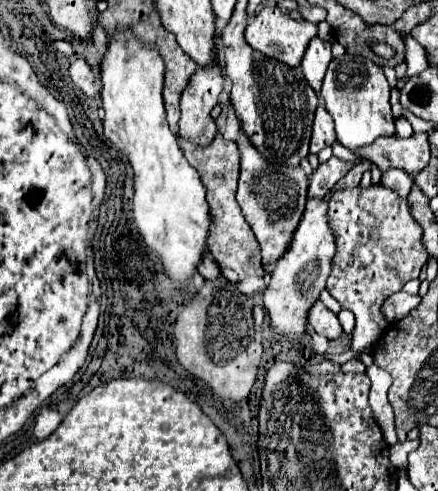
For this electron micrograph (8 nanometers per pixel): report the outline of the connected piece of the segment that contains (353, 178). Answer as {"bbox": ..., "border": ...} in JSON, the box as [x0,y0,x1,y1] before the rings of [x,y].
{"bbox":[345,159,372,187],"border":[[[364,159],[361,163],[354,166],[346,175],[345,175],[345,186],[355,187],[360,184],[360,180],[364,172],[371,169],[372,163]]]}

